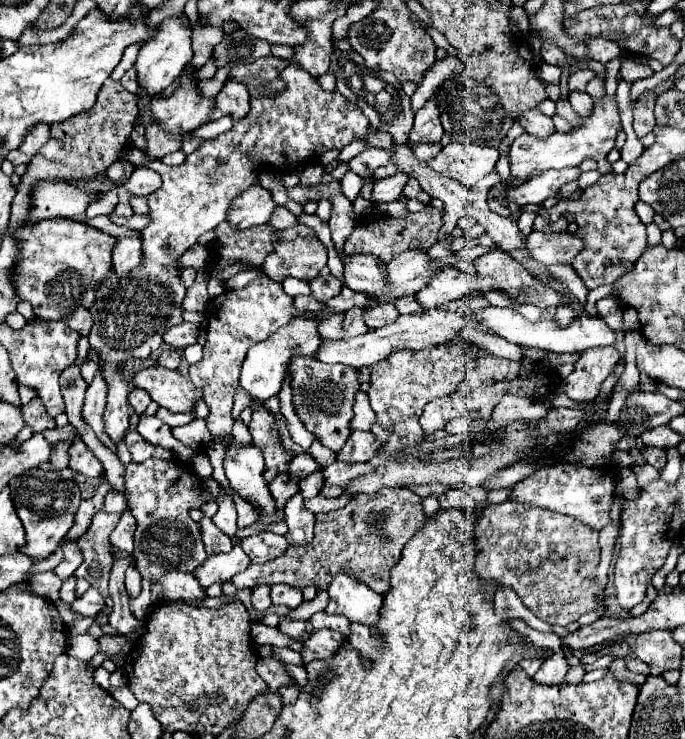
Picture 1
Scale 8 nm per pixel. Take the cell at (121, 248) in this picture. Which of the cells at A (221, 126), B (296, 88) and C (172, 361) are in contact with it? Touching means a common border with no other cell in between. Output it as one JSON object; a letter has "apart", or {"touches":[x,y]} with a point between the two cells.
{"A":"apart","B":{"touches":[138,265]},"C":"apart"}

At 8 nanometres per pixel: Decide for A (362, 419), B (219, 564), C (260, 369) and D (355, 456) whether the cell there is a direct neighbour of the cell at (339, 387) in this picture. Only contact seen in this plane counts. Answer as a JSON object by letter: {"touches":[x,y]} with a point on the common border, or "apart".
{"A":{"touches":[352,411]},"B":"apart","C":{"touches":[301,354]},"D":{"touches":[344,443]}}

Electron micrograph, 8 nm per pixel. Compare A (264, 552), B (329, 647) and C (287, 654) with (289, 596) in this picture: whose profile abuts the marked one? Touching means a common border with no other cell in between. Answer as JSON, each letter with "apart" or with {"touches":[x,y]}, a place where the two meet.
{"A":"apart","B":"apart","C":"apart"}

